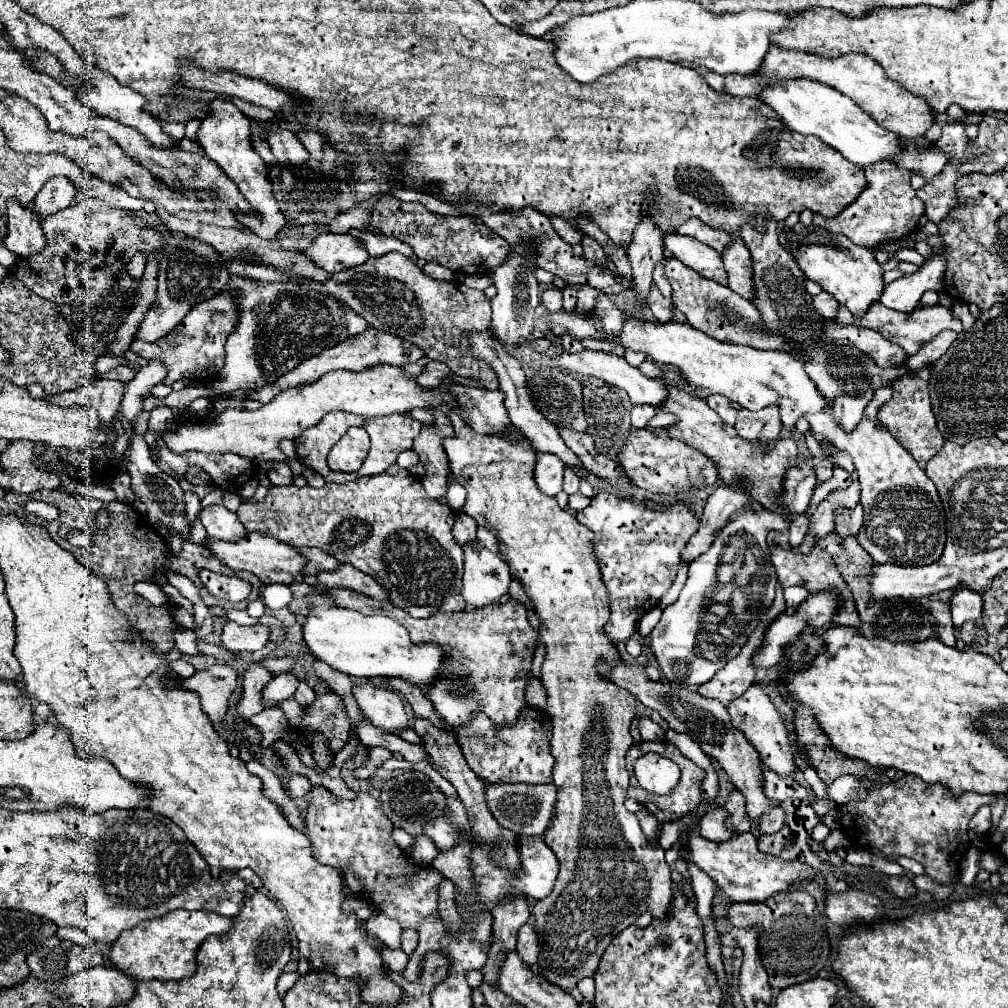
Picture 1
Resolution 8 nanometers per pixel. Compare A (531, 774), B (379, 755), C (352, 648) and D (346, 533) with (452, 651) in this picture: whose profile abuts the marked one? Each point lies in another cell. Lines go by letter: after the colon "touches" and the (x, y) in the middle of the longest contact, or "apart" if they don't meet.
A: touches (492, 721)
B: apart
C: touches (396, 622)
D: touches (418, 617)

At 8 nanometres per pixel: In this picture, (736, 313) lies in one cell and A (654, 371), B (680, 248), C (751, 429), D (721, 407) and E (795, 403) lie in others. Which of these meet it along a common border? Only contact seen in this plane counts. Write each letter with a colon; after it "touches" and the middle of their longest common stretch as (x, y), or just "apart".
A: apart
B: touches (698, 272)
C: apart
D: apart
E: touches (735, 343)

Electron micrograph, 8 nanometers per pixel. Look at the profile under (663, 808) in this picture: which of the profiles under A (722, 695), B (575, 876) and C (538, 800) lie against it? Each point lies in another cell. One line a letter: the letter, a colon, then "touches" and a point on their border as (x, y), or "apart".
A: apart
B: touches (629, 783)
C: apart

